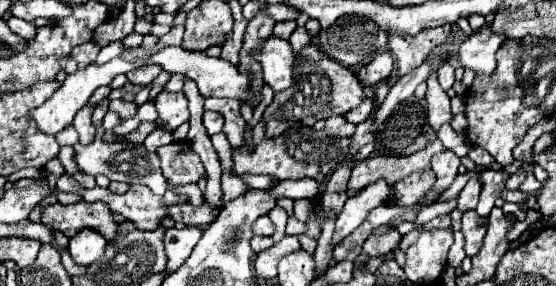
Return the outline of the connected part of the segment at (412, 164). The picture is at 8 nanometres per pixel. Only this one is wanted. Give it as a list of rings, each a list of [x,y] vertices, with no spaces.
[[[434,140],[424,150],[410,156],[378,155],[370,156],[362,162],[356,162],[354,168],[352,168],[350,182],[348,182],[348,198],[358,194],[370,182],[376,182],[378,178],[384,178],[390,186],[390,196],[386,198],[384,204],[394,204],[394,198],[396,198],[396,194],[392,194],[394,184],[398,180],[410,176],[412,172],[428,170],[432,156],[440,154],[444,150],[446,150],[446,146],[440,140]]]

